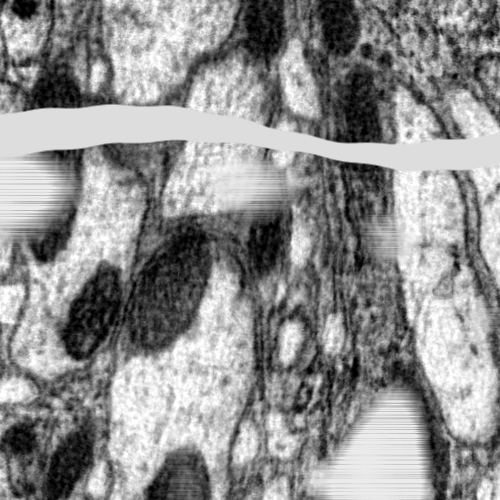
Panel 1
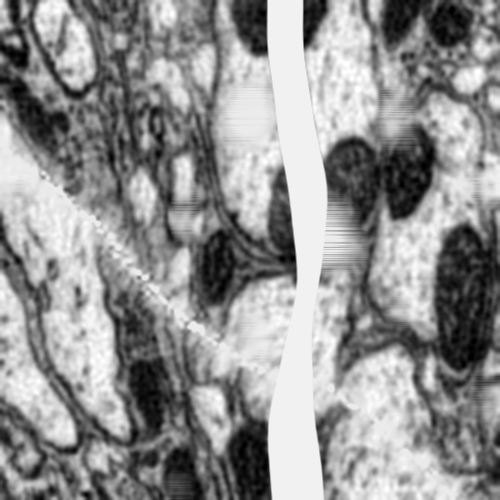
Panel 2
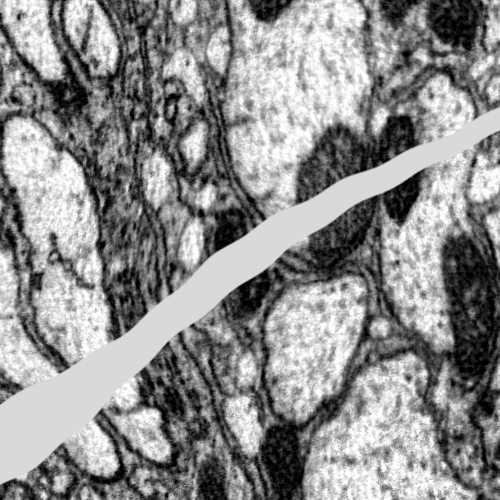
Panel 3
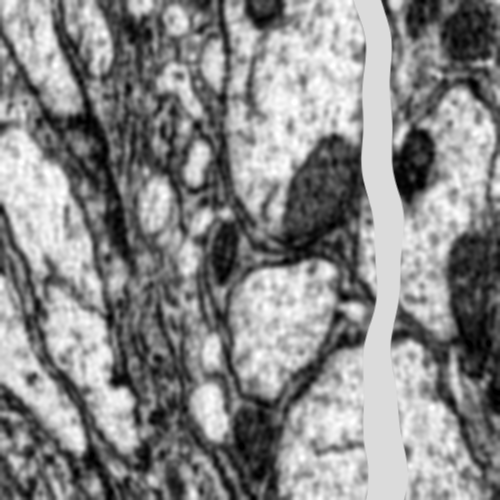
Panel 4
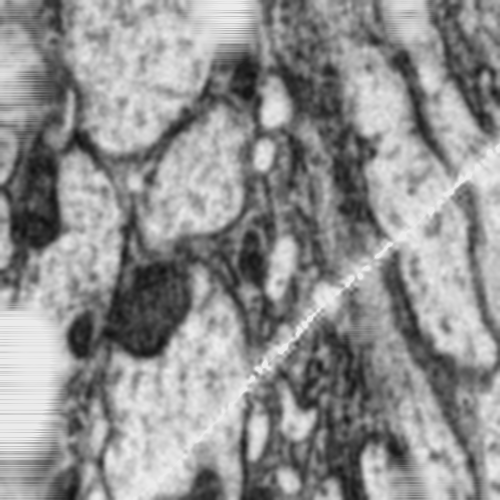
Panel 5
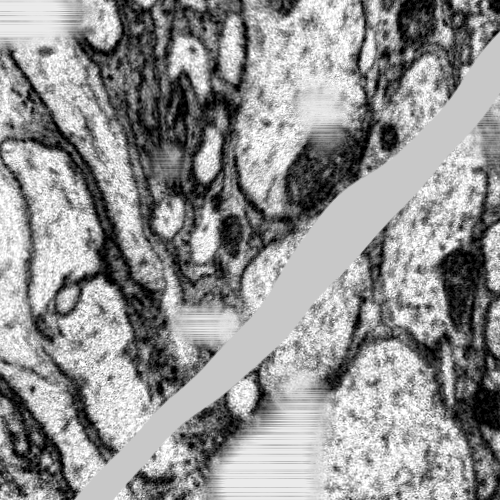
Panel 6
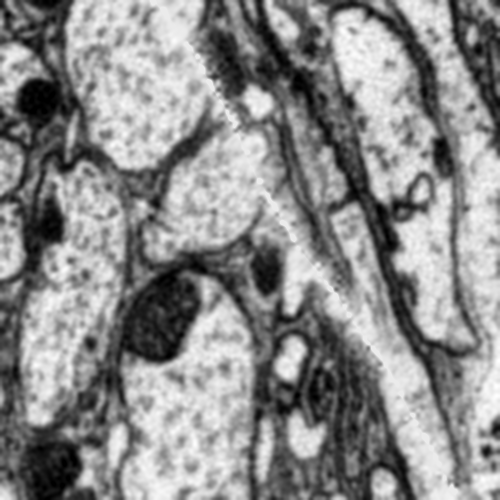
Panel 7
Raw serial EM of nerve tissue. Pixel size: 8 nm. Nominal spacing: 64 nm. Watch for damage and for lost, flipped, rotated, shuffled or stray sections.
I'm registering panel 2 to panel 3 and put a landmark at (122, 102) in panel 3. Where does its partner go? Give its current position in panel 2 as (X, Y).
(101, 107)

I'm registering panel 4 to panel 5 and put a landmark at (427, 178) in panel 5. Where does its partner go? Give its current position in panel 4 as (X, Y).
(67, 350)

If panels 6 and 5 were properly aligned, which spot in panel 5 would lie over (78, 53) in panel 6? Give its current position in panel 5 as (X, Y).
(404, 449)

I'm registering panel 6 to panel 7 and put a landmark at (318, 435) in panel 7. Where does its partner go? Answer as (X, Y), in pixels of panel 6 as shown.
(176, 58)

